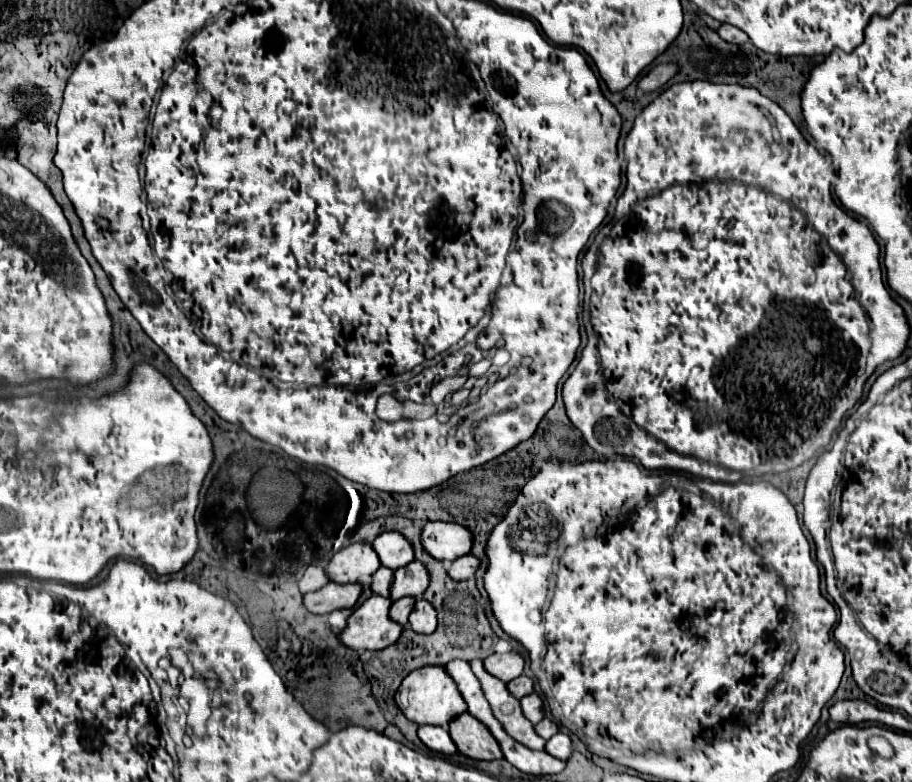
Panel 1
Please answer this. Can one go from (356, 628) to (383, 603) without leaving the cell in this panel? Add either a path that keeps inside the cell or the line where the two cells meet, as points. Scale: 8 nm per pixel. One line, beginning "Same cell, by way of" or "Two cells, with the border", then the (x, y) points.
Same cell, by way of (358, 630)

